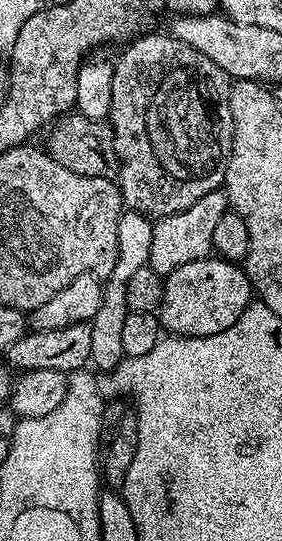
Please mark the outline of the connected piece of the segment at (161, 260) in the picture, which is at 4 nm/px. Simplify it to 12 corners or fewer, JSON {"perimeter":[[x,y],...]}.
{"perimeter":[[226,190],[153,223],[147,266],[166,277],[212,254]]}

